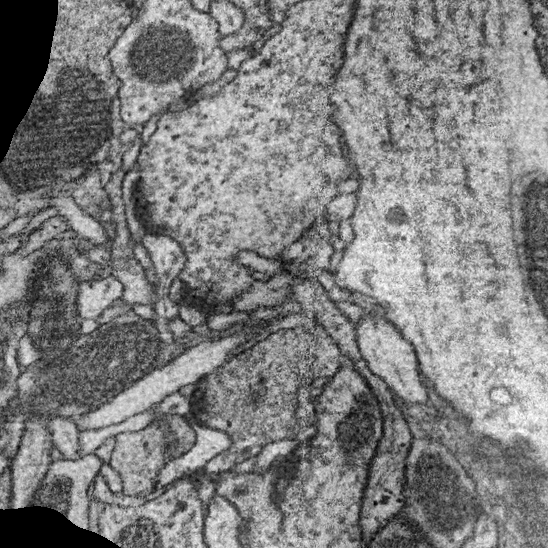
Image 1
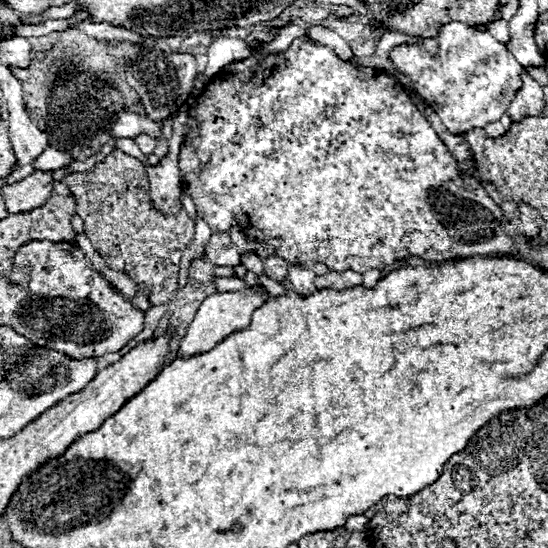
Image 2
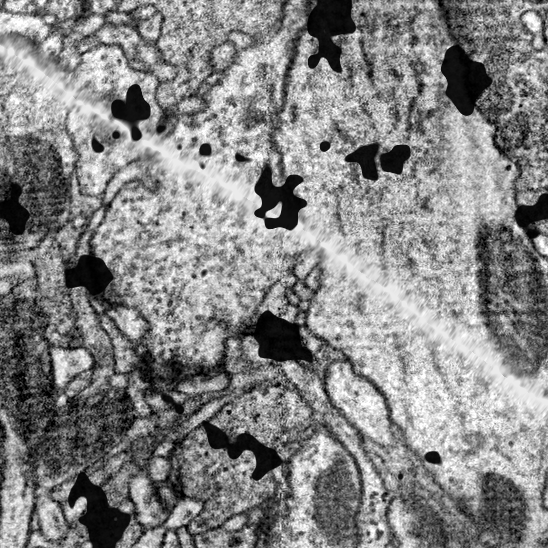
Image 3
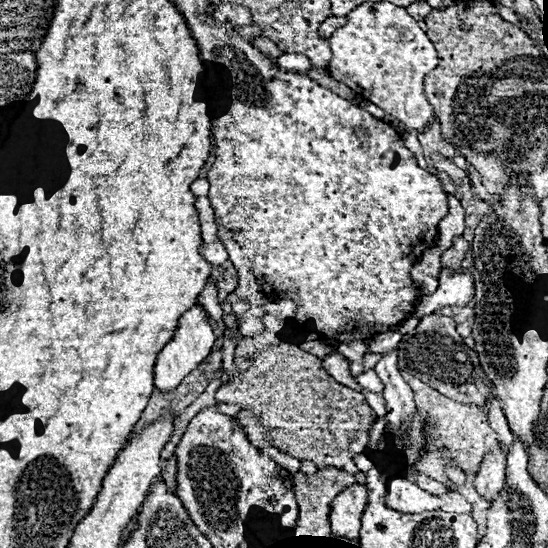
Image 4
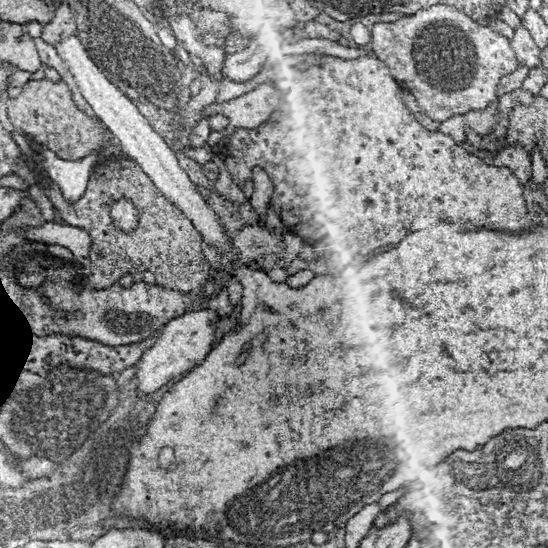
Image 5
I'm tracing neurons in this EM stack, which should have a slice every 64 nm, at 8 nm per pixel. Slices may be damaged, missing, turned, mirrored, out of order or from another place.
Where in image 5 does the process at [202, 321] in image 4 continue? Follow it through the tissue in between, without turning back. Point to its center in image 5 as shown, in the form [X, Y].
[182, 342]

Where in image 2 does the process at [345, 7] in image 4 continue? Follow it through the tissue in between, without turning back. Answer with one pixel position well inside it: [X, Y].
[529, 101]

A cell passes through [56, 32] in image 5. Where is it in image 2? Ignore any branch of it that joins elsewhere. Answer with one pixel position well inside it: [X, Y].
[16, 51]

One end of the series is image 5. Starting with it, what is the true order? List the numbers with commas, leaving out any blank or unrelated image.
5, 1, 3, 4, 2

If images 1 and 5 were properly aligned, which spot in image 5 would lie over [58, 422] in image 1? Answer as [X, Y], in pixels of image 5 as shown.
[70, 25]

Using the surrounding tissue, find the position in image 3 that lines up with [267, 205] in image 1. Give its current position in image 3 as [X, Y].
[229, 266]

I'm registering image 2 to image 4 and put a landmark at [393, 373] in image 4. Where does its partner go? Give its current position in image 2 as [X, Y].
[148, 123]

